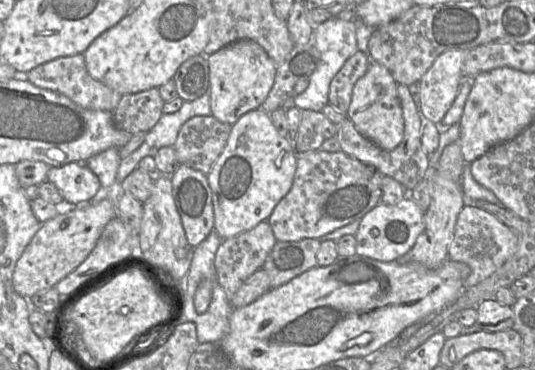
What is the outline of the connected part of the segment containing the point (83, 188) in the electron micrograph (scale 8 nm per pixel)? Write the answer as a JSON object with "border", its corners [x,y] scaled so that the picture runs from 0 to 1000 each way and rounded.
{"border":[[[146,438],[93,451],[88,486],[108,508],[121,543],[142,557],[166,551],[189,514],[181,473]]]}

